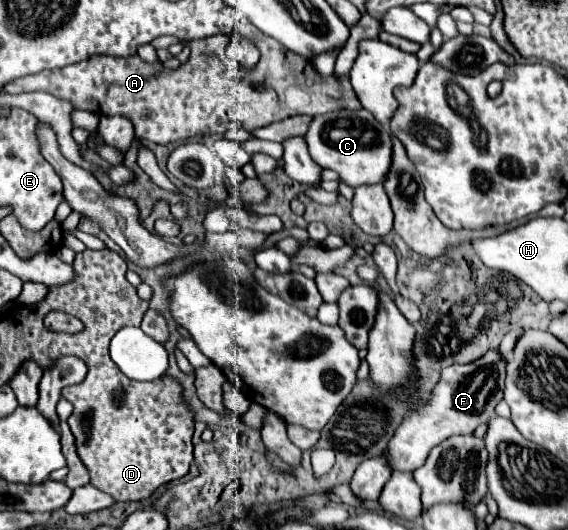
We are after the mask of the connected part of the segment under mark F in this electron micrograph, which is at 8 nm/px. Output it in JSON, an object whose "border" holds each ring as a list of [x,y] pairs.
{"border":[[[497,351],[485,353],[479,361],[467,365],[451,365],[441,371],[441,379],[431,393],[431,401],[419,413],[407,413],[391,441],[387,443],[387,463],[393,471],[413,473],[423,465],[429,451],[453,435],[471,435],[479,425],[495,417],[495,405],[503,397],[505,361]]]}

